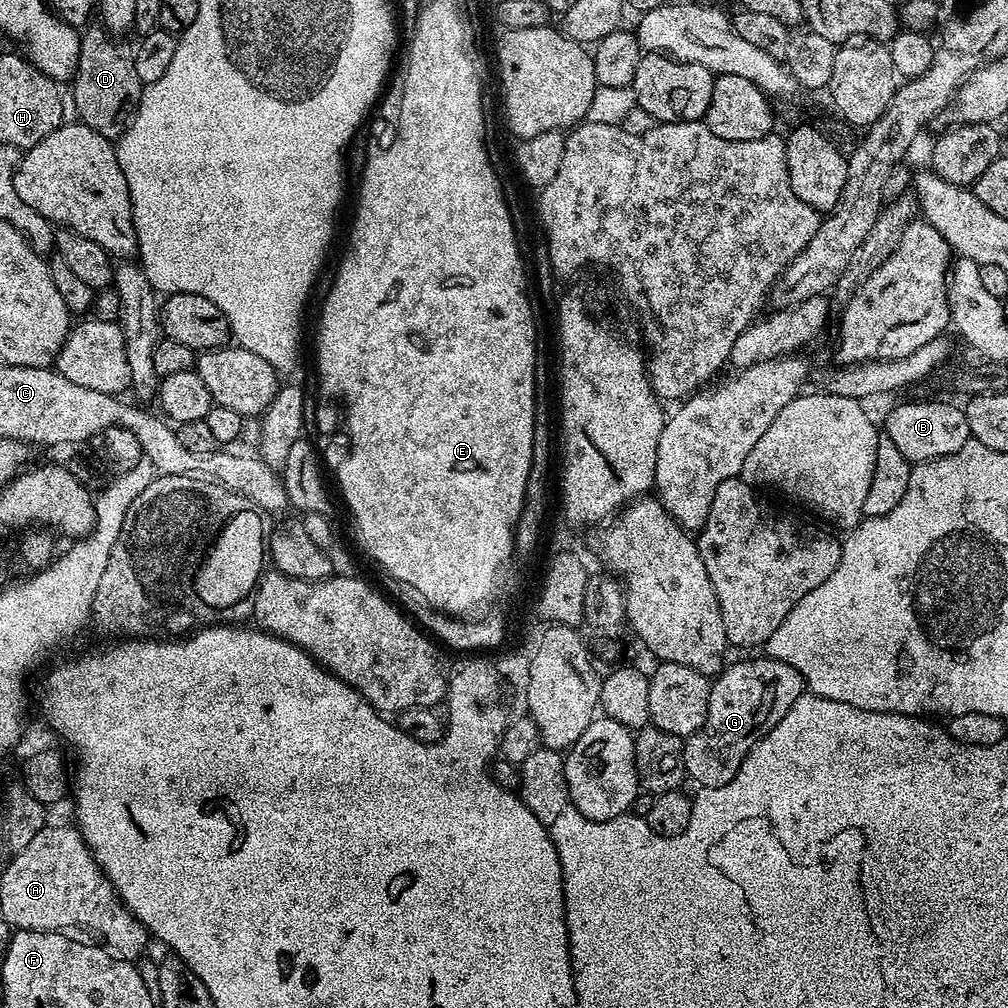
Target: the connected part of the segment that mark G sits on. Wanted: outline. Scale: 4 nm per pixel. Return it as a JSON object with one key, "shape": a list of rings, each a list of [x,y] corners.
{"shape":[[[761,654],[757,660],[729,663],[711,681],[708,690],[706,722],[684,740],[684,771],[697,780],[700,788],[728,784],[750,754],[750,750],[790,710],[799,696],[805,695],[802,674],[786,662]]]}

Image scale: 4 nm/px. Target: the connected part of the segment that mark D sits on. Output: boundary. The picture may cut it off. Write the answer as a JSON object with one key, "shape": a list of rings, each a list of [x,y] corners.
{"shape":[[[103,27],[83,29],[80,38],[80,61],[76,64],[76,75],[70,81],[72,87],[72,104],[76,107],[79,123],[90,126],[107,140],[119,141],[133,119],[136,106],[140,102],[142,85],[138,70],[134,70],[134,52],[131,47],[119,44],[115,35],[109,34]]]}

